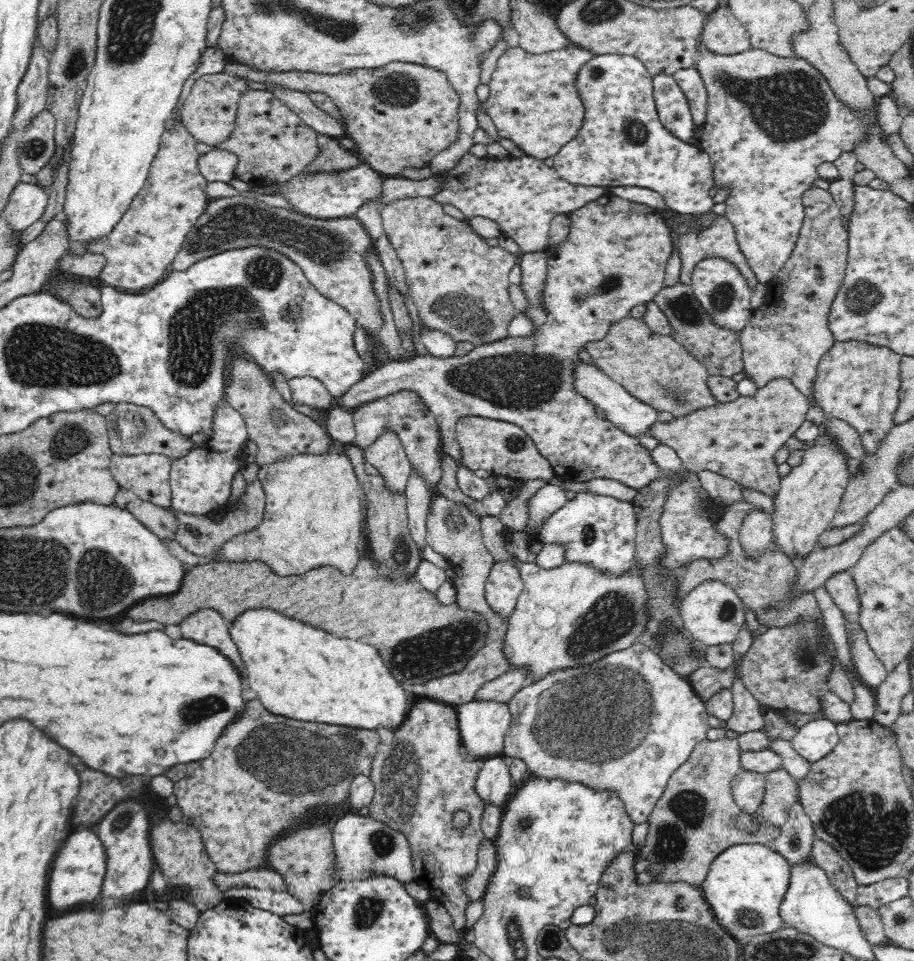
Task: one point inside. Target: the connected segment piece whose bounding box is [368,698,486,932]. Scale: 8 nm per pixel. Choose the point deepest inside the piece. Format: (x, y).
(420, 783)

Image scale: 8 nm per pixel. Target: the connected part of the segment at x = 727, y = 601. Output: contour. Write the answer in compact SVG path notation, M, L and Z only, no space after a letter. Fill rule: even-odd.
M706 581L691 590L679 604L679 616L685 631L692 639L707 646L734 642L743 624L746 608L735 591L718 581Z

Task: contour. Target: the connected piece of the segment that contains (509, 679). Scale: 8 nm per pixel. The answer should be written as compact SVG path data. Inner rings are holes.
M508 669L502 676L484 683L476 690L473 700L508 703L527 683L526 669Z

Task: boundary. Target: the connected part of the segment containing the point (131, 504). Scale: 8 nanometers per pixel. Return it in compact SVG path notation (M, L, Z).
M119 487L116 494L115 506L128 510L147 530L150 530L162 541L166 542L175 540L175 533L180 528L176 514L137 498L132 492Z

